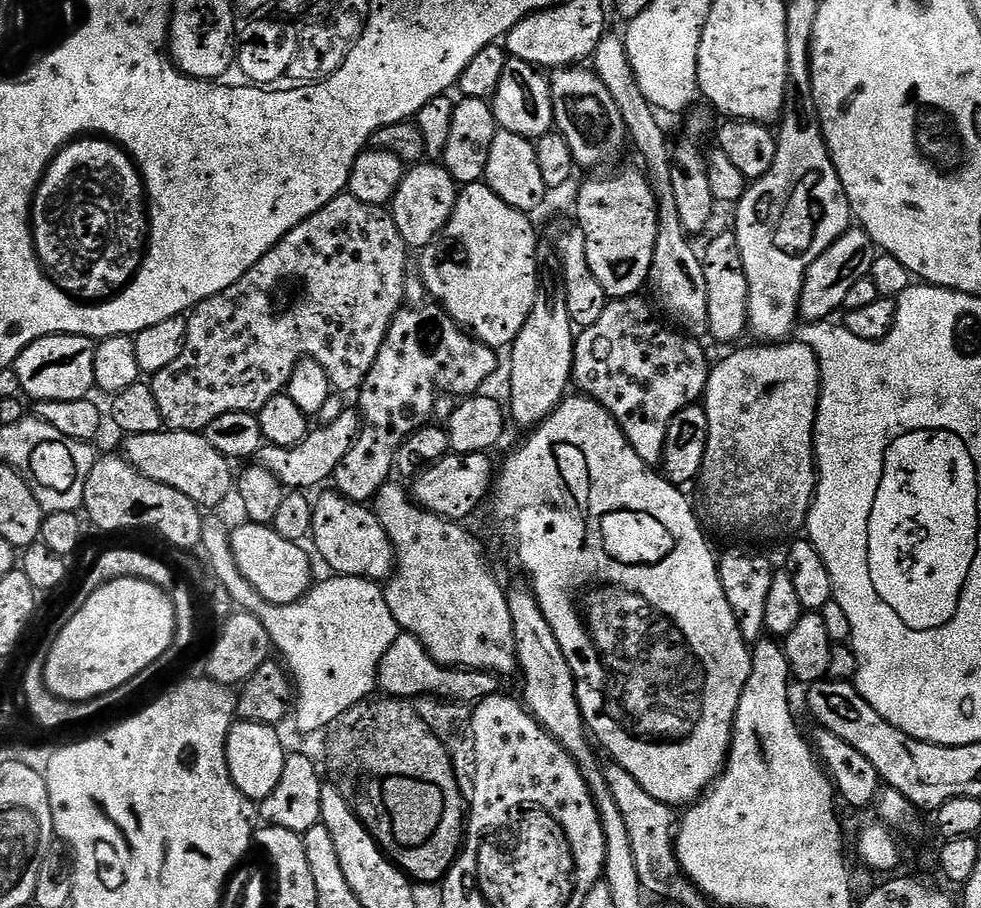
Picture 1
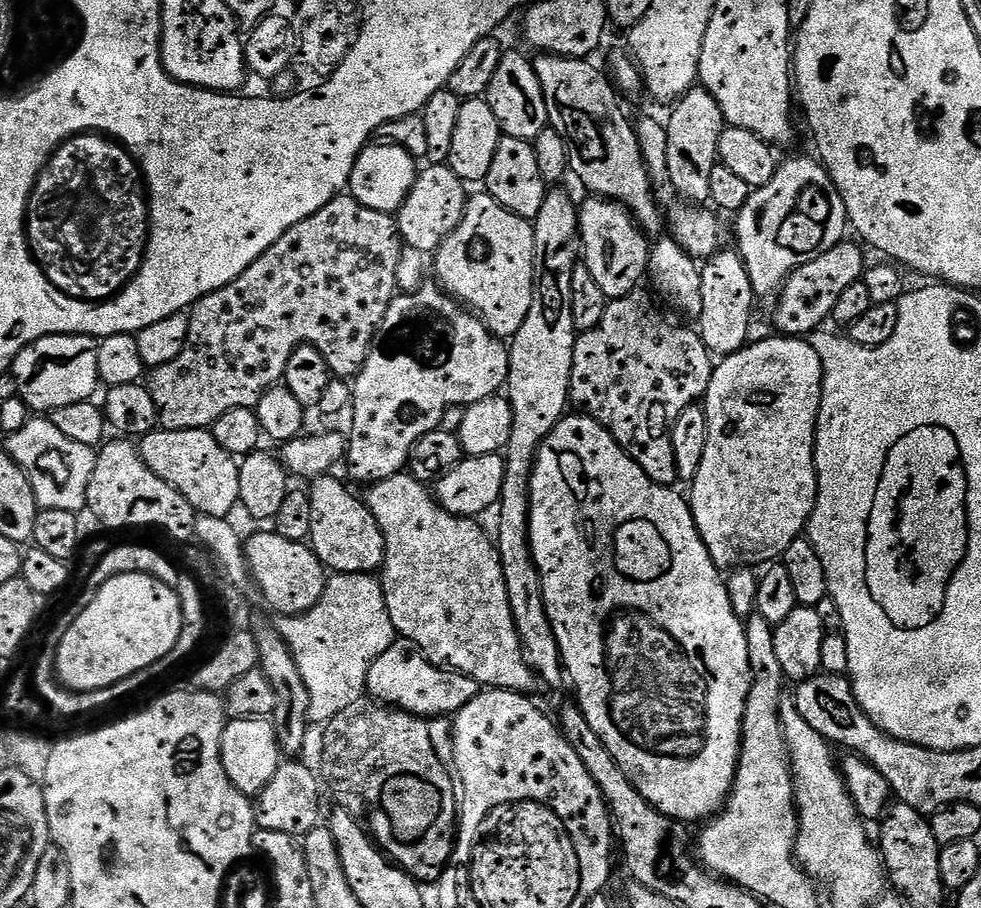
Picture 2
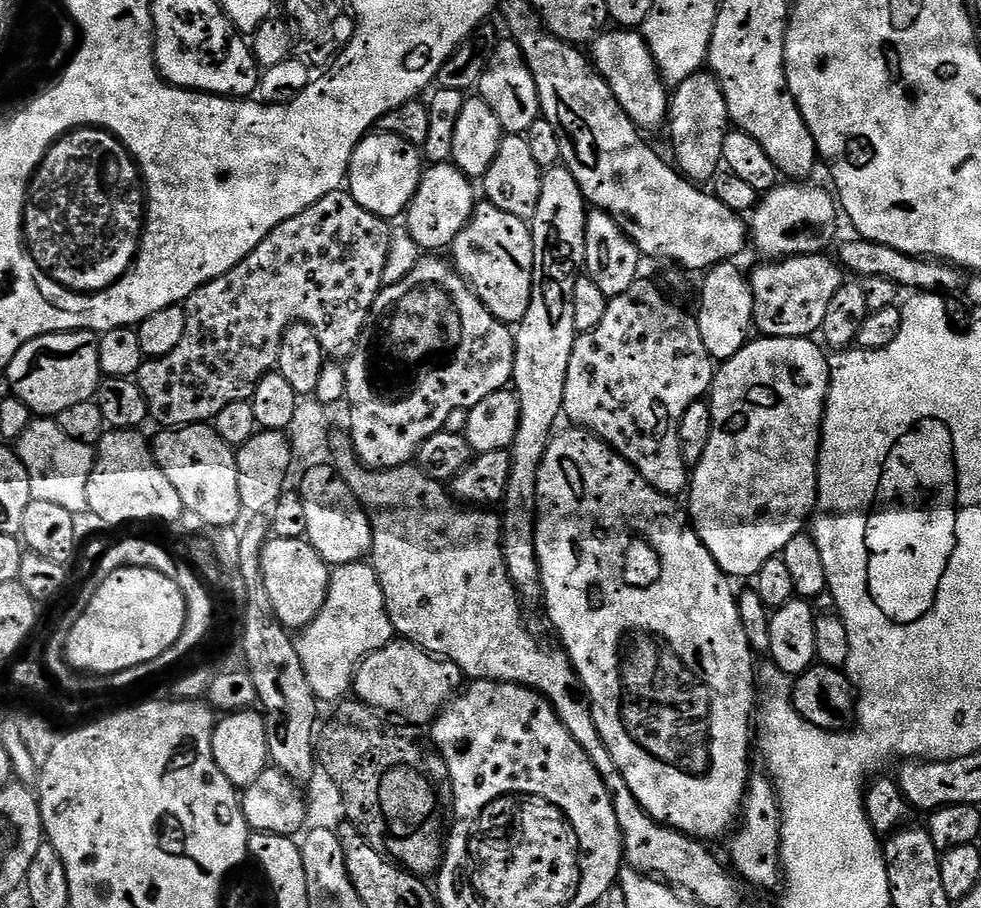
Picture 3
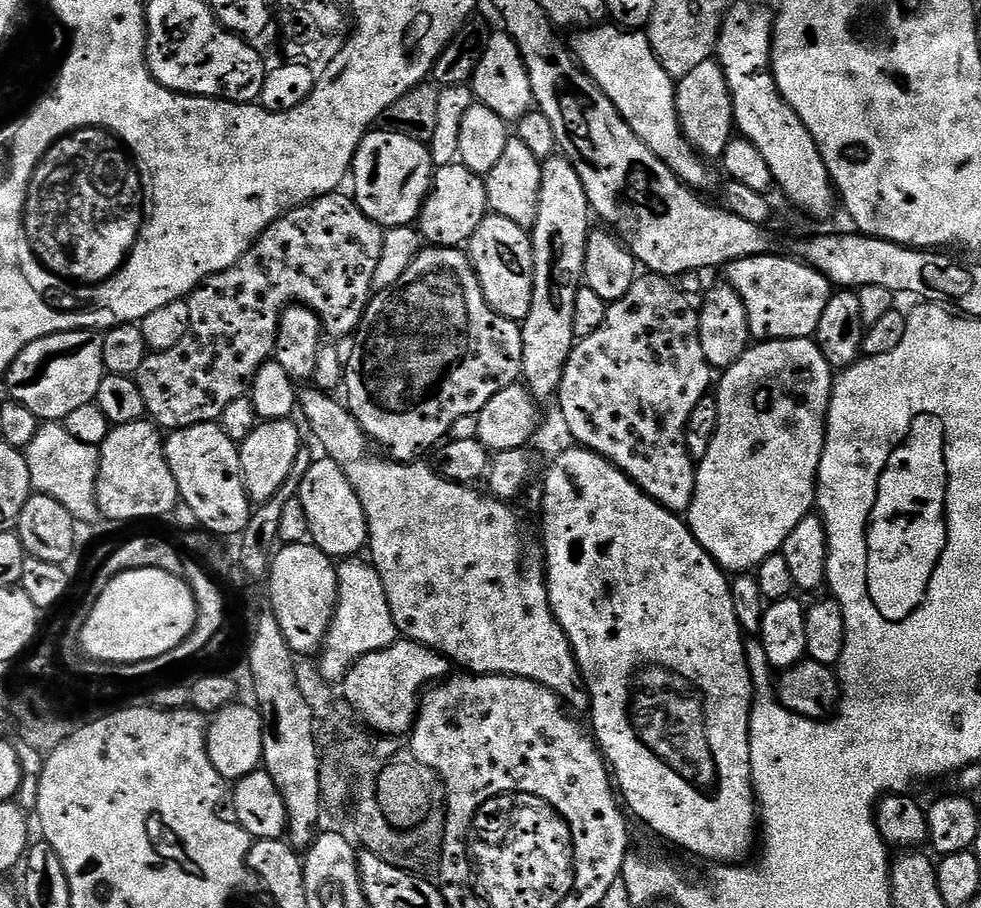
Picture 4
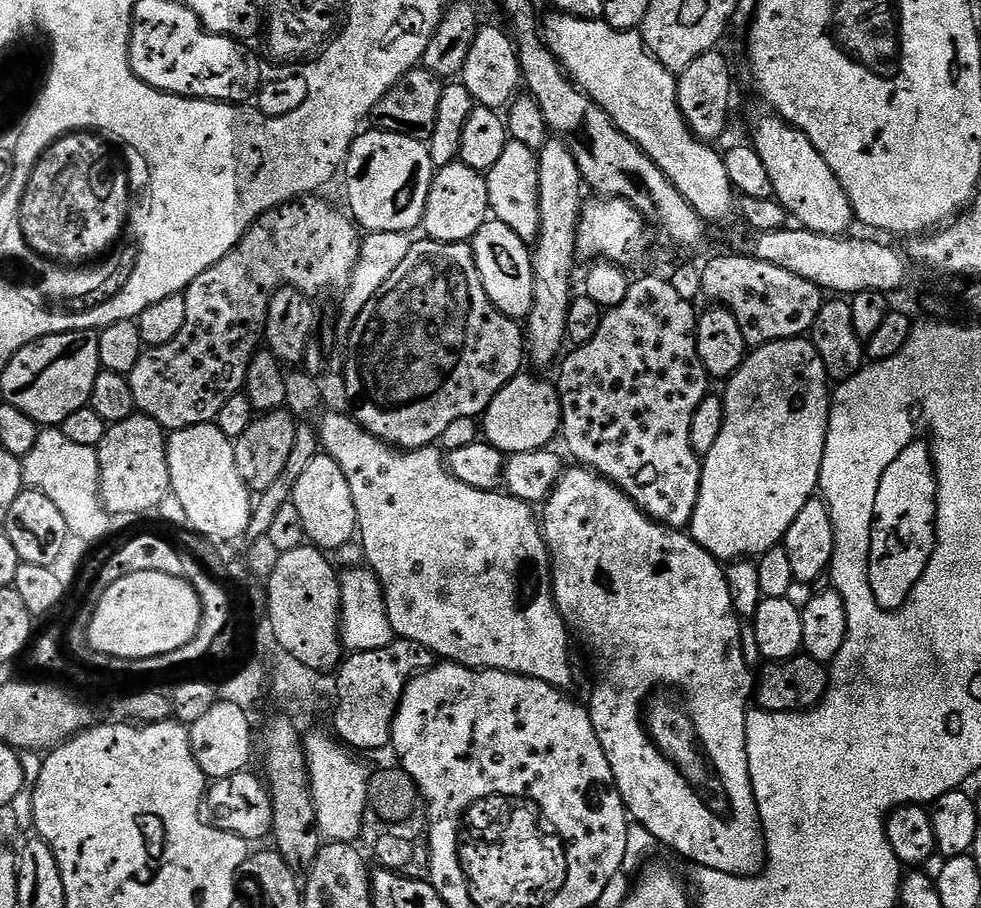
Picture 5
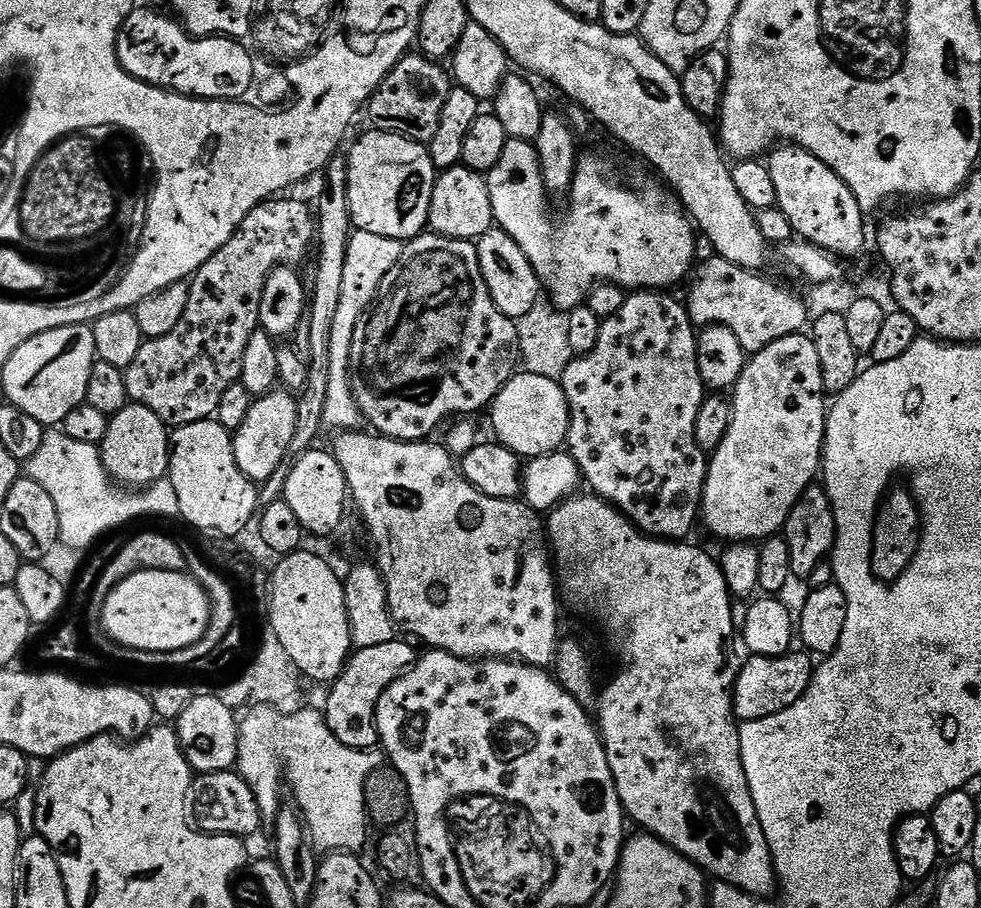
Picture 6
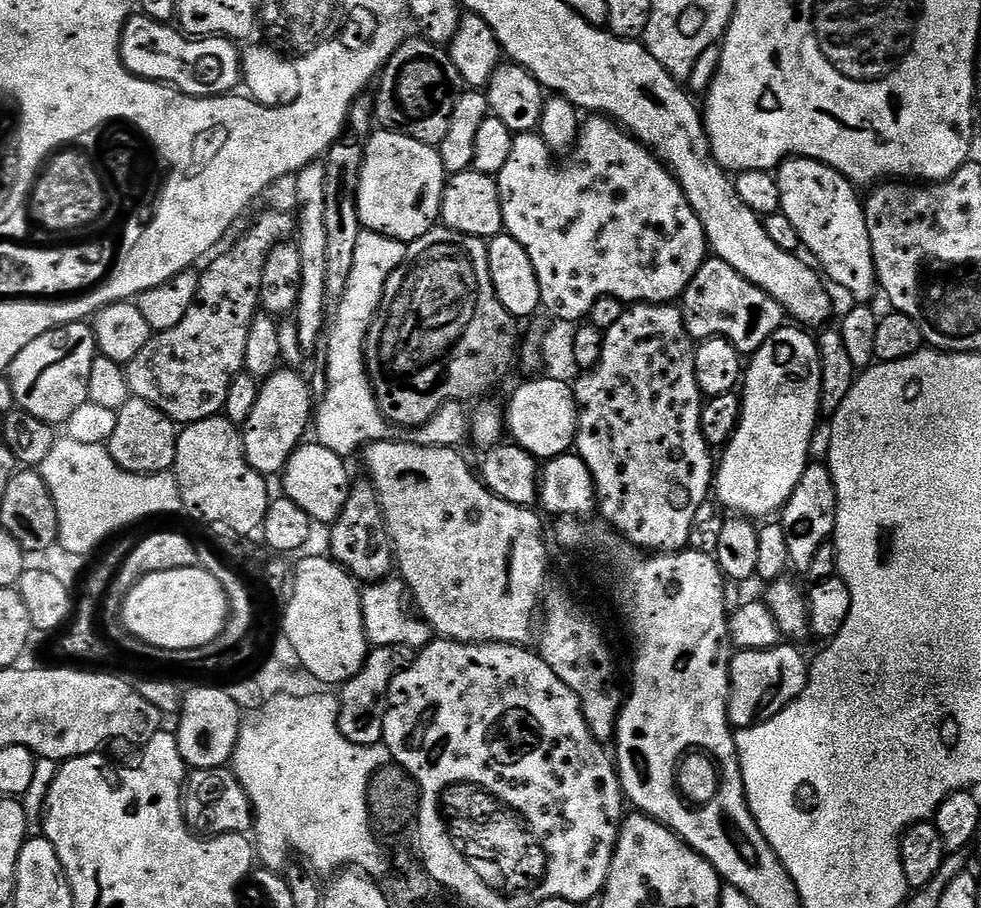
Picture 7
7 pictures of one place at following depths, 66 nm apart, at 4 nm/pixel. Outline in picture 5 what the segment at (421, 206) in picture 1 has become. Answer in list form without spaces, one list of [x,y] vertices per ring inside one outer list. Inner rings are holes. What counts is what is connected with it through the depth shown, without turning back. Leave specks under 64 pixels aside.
[[[459,162],[435,169],[430,194],[426,194],[426,210],[422,232],[427,239],[451,244],[471,241],[490,218],[490,194],[485,173]]]

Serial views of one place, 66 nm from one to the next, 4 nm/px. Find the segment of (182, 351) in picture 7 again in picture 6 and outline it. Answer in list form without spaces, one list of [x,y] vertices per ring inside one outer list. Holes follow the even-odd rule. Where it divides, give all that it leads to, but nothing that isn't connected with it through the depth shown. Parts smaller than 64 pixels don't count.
[[[284,198],[263,200],[250,210],[250,214],[246,214],[246,218],[242,218],[230,242],[219,248],[191,277],[188,284],[190,302],[186,302],[182,322],[178,322],[170,334],[162,334],[162,338],[145,339],[134,362],[124,369],[129,401],[154,410],[154,414],[158,414],[158,418],[173,429],[215,417],[222,394],[226,394],[228,387],[240,379],[242,357],[246,355],[250,334],[260,328],[262,286],[266,286],[266,278],[273,268],[300,266],[308,256],[308,247],[317,243],[318,220],[313,209],[311,212],[300,200],[280,199]]]

